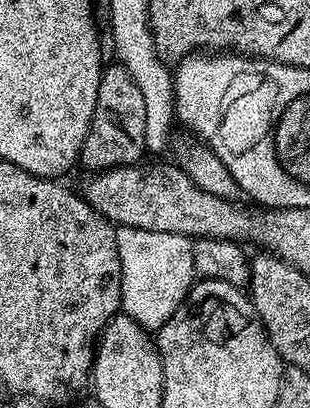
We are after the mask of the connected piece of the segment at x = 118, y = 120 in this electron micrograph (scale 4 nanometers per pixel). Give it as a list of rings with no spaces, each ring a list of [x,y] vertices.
[[[106,65],[102,69],[100,89],[96,93],[96,109],[92,113],[92,125],[88,129],[88,137],[82,146],[80,156],[81,166],[87,167],[87,172],[97,173],[107,171],[113,167],[132,167],[139,162],[141,155],[147,154],[144,141],[144,97],[140,94],[140,88],[136,81],[128,74],[128,69],[121,65]]]

